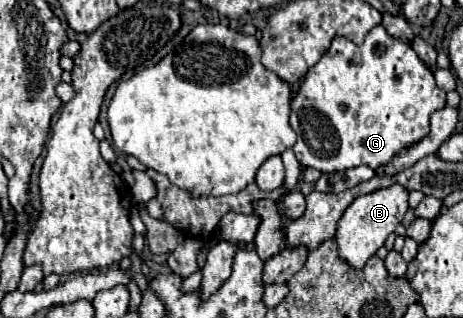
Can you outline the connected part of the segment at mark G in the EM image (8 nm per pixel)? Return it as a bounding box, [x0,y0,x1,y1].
[290,25,446,173]

